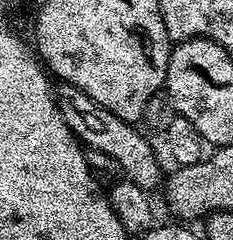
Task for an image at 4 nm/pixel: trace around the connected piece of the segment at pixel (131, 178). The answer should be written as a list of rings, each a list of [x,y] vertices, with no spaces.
[[[60,82],[54,93],[58,108],[62,112],[62,120],[66,120],[72,133],[89,151],[97,150],[110,161],[117,162],[124,173],[121,175],[127,181],[138,184],[138,188],[152,192],[155,191],[155,186],[157,189],[161,185],[162,173],[160,174],[160,162],[156,159],[156,150],[136,131],[137,127],[133,123],[114,116],[114,112],[102,108],[94,100],[90,100],[86,92],[74,88],[69,82]]]

